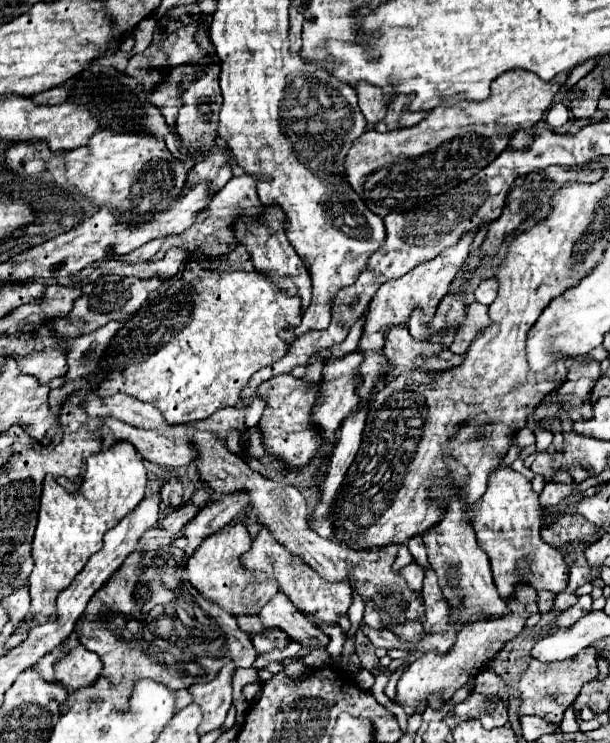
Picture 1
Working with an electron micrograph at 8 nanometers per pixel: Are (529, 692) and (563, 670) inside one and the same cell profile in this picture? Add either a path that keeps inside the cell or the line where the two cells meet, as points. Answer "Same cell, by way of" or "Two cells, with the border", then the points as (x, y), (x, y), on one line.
Same cell, by way of (546, 683)

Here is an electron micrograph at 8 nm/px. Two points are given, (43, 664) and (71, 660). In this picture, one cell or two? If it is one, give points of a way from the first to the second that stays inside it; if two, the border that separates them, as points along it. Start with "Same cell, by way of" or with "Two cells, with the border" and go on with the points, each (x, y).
Two cells, with the border (64, 650), (63, 654), (55, 658), (53, 668), (55, 671), (56, 679), (58, 679), (60, 683), (66, 685), (68, 689), (72, 690)

